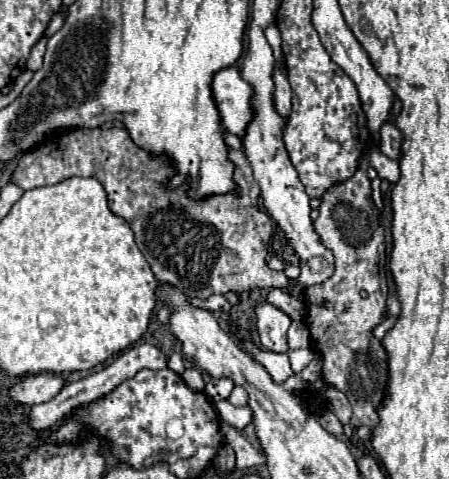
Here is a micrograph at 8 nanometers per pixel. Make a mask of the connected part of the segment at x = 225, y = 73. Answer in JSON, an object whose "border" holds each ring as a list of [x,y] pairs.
{"border":[[[237,66],[223,68],[213,76],[213,96],[227,132],[243,136],[249,122],[255,118],[253,86],[241,78]]]}

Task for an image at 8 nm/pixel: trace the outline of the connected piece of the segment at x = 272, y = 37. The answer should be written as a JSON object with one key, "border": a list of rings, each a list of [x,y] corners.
{"border":[[[269,24],[267,30],[265,30],[265,36],[267,36],[267,42],[273,48],[277,64],[283,68],[283,52],[281,52],[281,34],[279,34],[279,28],[275,24]]]}

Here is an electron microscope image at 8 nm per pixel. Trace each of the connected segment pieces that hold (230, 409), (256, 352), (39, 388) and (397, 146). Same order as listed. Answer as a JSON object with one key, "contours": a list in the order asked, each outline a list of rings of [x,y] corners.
{"contours":[[[[227,400],[215,402],[215,412],[217,412],[217,416],[219,416],[223,422],[227,422],[229,426],[233,426],[233,428],[237,428],[237,430],[245,428],[245,426],[251,422],[251,416],[253,416],[253,412],[251,412],[249,406],[237,408],[237,406],[229,404]]],[[[243,342],[245,348],[255,356],[255,360],[265,366],[265,370],[269,372],[269,376],[273,378],[273,382],[277,384],[283,384],[289,376],[293,376],[293,370],[291,370],[291,364],[289,364],[289,356],[287,354],[275,354],[275,352],[267,352],[267,350],[261,350],[257,346],[253,346],[251,342]]],[[[35,374],[35,376],[27,376],[25,380],[13,384],[7,390],[7,394],[11,402],[31,408],[35,404],[53,400],[61,388],[63,388],[63,378],[55,374]]],[[[387,122],[383,128],[381,128],[381,152],[393,160],[401,160],[401,142],[403,142],[403,134],[391,126],[391,122]]]]}

